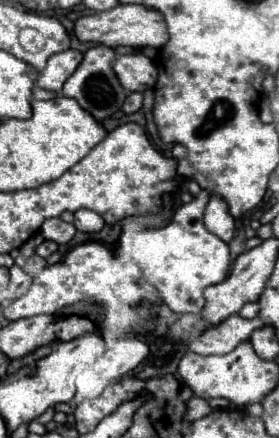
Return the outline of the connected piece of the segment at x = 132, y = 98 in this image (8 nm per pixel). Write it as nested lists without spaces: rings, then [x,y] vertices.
[[[132,92],[132,94],[126,98],[122,110],[124,110],[126,114],[134,114],[134,112],[138,112],[138,110],[142,108],[142,100],[144,100],[142,92]]]

